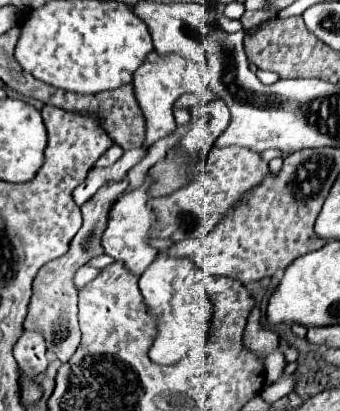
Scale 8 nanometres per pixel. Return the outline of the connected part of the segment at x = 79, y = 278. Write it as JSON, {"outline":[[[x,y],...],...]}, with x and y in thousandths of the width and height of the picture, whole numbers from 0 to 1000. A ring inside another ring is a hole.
{"outline":[[[244,647],[224,662],[218,672],[218,689],[232,698],[247,698],[262,684],[271,684],[282,672],[288,672],[294,655]]]}

